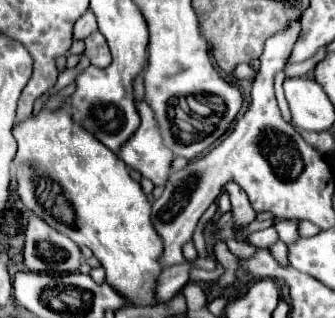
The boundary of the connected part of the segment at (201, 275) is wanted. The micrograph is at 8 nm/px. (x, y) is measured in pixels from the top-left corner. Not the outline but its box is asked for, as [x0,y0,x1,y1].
[190,263,224,283]

